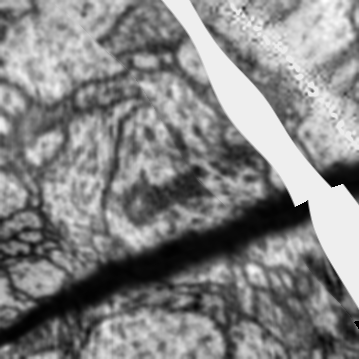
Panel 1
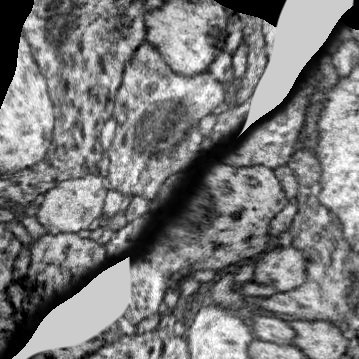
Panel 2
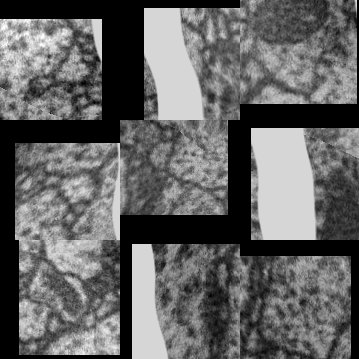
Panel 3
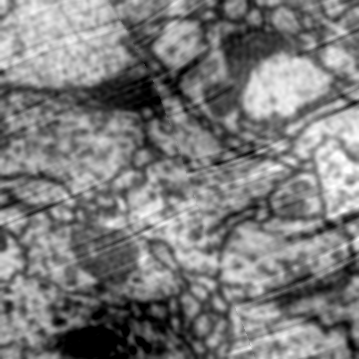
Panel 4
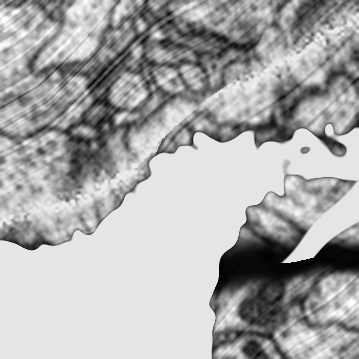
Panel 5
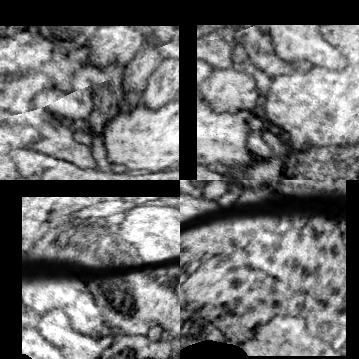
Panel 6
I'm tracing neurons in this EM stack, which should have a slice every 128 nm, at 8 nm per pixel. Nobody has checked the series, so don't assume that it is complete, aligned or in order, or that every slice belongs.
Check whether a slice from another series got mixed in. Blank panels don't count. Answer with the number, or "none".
none

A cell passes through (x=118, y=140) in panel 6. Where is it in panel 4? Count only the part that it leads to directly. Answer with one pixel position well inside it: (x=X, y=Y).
(x=278, y=89)

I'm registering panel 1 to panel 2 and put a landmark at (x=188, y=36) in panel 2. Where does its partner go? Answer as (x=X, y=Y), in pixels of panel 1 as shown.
(x=26, y=276)

